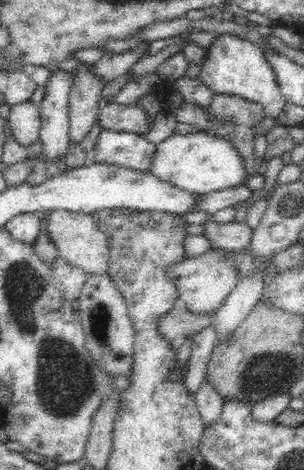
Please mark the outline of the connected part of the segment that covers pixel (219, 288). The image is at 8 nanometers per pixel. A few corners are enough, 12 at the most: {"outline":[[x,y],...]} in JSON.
{"outline":[[214,247],[167,271],[176,306],[216,312],[239,281],[234,251]]}

